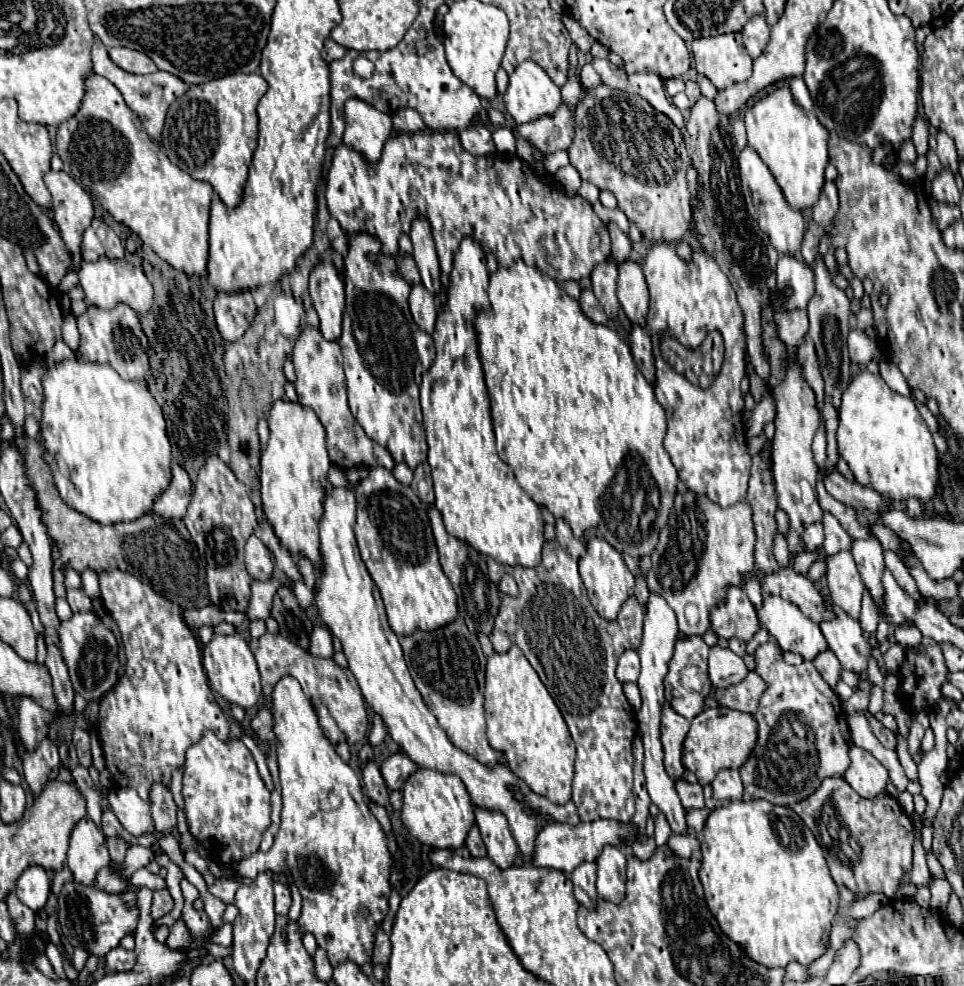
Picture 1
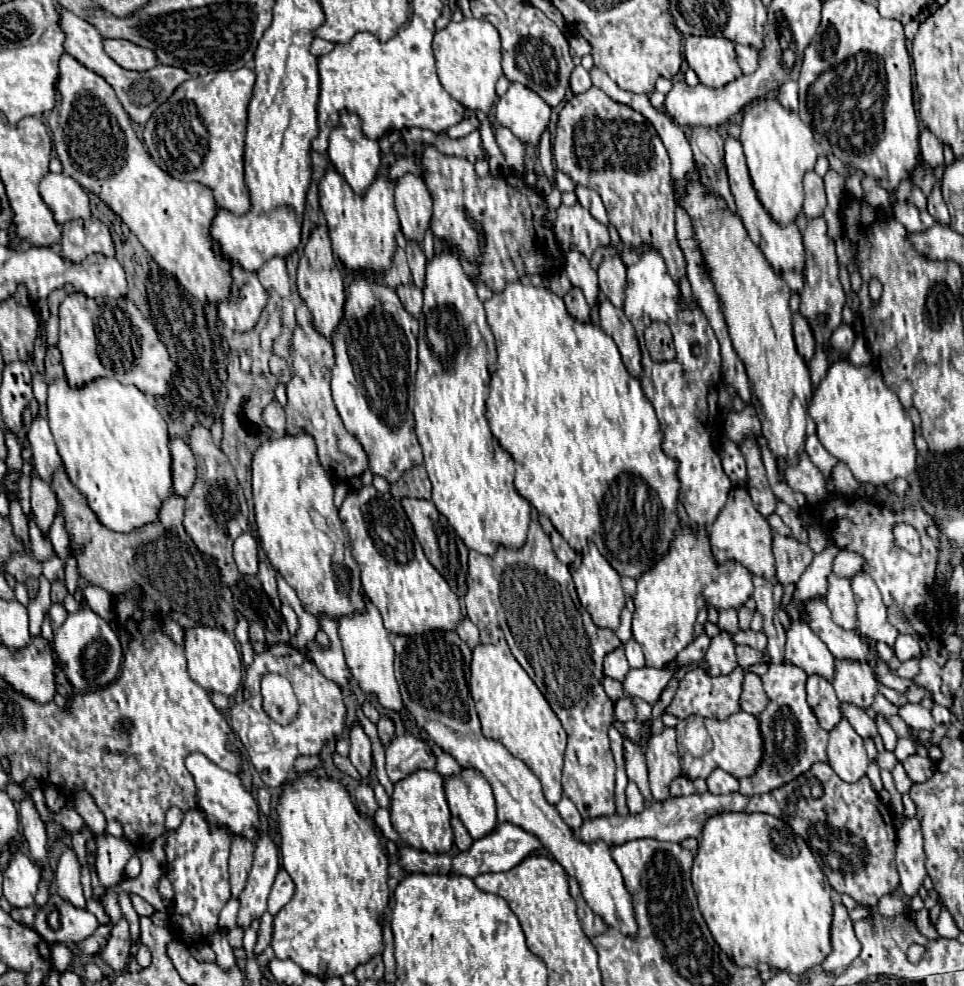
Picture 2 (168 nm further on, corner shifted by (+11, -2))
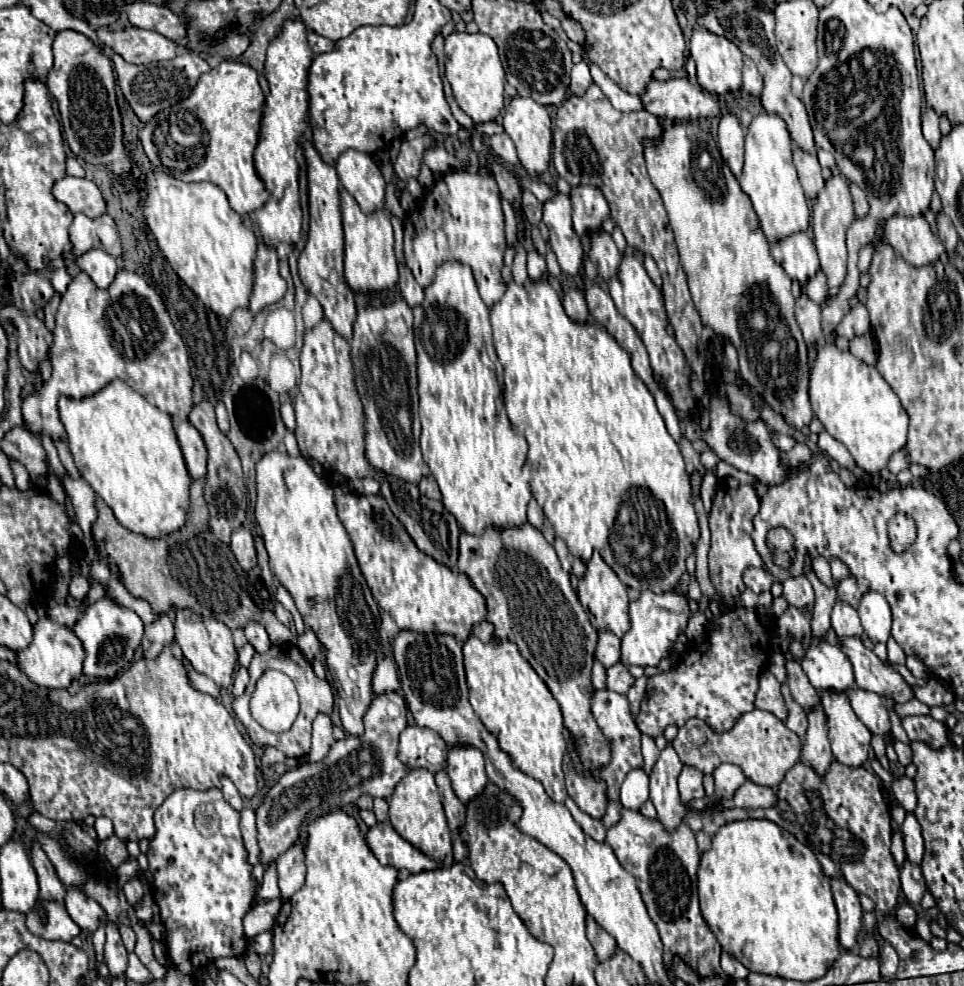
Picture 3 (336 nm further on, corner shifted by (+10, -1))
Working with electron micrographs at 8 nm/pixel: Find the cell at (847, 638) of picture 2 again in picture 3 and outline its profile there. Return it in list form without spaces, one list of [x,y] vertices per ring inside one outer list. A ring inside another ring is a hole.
[[[836,637],[836,641],[850,659],[856,685],[860,689],[874,691],[878,695],[892,695],[896,703],[906,703],[914,697],[910,685],[892,669],[892,665],[884,665],[874,651],[866,649],[860,637]]]

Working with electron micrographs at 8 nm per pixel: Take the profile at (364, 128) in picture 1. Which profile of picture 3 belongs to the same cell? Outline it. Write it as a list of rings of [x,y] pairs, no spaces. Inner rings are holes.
[[[348,149],[336,161],[336,173],[346,191],[358,201],[364,213],[384,207],[386,181],[368,153]]]

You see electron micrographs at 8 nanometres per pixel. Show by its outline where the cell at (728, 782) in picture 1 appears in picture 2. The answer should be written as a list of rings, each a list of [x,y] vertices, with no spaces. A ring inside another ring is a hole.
[[[713,770],[711,776],[707,778],[707,786],[711,794],[731,794],[739,790],[739,780],[735,776],[731,776],[725,770]]]

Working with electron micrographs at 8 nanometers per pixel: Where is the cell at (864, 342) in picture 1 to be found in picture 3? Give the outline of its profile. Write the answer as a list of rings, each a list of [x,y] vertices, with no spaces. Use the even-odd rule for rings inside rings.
[[[858,303],[854,309],[850,309],[844,319],[840,321],[836,335],[846,337],[846,339],[854,339],[860,335],[870,333],[870,319],[868,319],[868,311],[862,303]]]

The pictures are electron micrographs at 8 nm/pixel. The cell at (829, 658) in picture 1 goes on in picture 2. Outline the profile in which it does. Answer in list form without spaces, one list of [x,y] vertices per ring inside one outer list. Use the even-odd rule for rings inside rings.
[[[809,676],[807,678],[807,704],[811,706],[813,714],[817,716],[817,722],[823,730],[833,730],[837,722],[841,720],[841,702],[837,700],[837,694],[825,678]]]

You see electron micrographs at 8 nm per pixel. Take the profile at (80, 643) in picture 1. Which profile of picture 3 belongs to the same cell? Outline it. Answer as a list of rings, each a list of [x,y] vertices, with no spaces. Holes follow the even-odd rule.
[[[100,599],[86,609],[86,613],[72,625],[72,631],[86,649],[82,669],[84,675],[94,679],[112,679],[134,659],[134,651],[142,641],[144,623],[132,609],[118,607],[118,603],[108,599]]]

